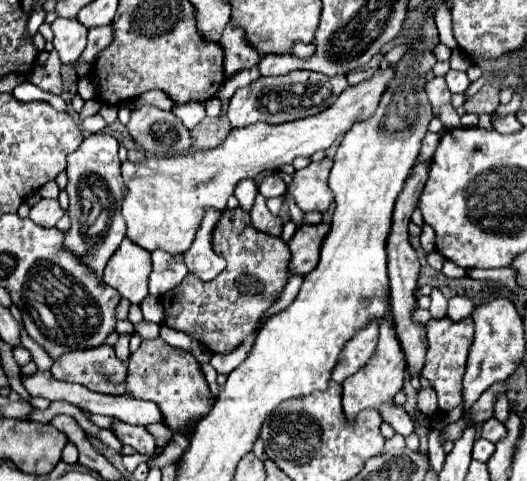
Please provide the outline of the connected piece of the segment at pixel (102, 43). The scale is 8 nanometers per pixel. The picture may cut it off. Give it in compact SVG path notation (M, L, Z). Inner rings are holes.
M104 26L104 28L92 28L88 32L88 46L86 50L80 54L80 58L76 62L72 62L72 66L76 66L78 62L88 62L94 64L98 54L112 42L112 26Z

